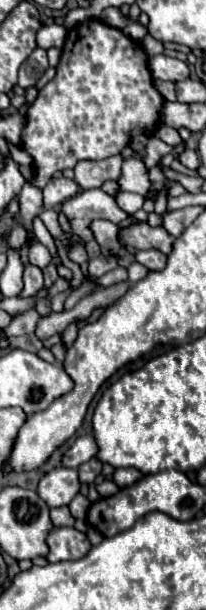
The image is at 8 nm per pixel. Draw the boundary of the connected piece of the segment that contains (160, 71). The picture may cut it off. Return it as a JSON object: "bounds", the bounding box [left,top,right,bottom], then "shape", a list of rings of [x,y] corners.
{"bounds":[149,55,189,83],"shape":[[[155,55],[149,61],[149,69],[151,69],[153,77],[163,79],[163,81],[177,83],[177,81],[189,77],[187,63],[181,59],[175,59],[175,57],[167,57],[167,55]]]}

